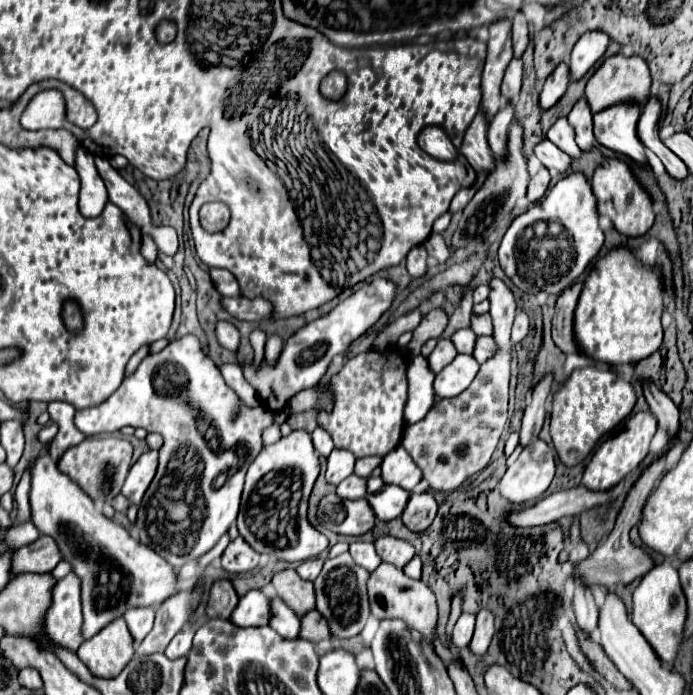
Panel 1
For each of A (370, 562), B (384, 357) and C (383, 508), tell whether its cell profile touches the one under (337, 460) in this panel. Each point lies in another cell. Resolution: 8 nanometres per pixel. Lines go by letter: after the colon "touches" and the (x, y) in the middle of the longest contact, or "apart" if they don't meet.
A: apart
B: touches (346, 450)
C: apart

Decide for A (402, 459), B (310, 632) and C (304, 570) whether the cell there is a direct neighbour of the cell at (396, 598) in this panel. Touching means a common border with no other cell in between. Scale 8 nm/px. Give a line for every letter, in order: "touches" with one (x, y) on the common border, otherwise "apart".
A: apart
B: apart
C: apart

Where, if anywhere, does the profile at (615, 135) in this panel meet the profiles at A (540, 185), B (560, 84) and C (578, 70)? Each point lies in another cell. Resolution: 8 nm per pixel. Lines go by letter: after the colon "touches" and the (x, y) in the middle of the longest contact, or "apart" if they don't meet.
A: apart
B: apart
C: apart

